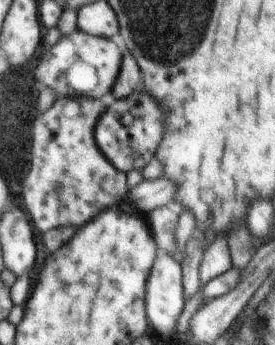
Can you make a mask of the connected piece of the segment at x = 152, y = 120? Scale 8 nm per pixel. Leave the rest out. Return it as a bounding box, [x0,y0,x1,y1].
[95,92,165,172]

